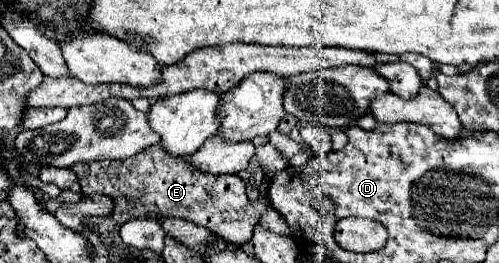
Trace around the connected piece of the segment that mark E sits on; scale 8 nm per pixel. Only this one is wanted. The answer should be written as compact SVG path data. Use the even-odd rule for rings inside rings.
M160 144L144 148L136 156L124 160L96 160L78 162L70 166L82 186L84 196L104 194L112 198L112 220L124 224L132 218L184 218L198 226L204 226L228 242L246 244L252 238L260 212L272 208L269 202L250 202L244 190L244 182L236 174L212 176L200 172L186 158L170 156Z

